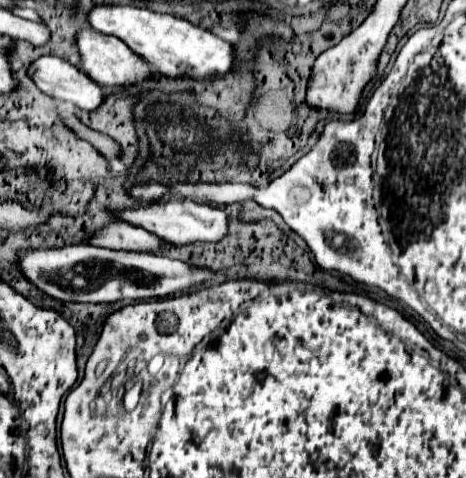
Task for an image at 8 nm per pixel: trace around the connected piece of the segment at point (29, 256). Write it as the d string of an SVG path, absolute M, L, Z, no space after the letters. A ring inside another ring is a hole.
M72 244L64 248L18 250L18 272L38 286L40 292L62 302L102 304L116 300L160 300L168 294L184 292L188 286L202 284L212 278L210 272L192 268L180 260L166 256L96 248L88 244Z

